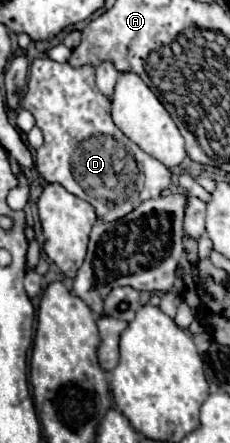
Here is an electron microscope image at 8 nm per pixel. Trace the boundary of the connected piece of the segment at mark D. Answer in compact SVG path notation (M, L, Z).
M49 57L35 59L29 69L27 91L21 105L35 117L35 125L45 137L43 145L35 153L35 167L39 175L47 183L59 183L69 193L91 203L97 211L97 219L117 221L131 213L141 201L159 197L161 191L169 187L171 171L157 159L143 153L135 143L131 143L131 139L123 135L119 127L115 127L111 119L111 101L97 89L93 67L85 65L75 69L69 63L57 63Z

